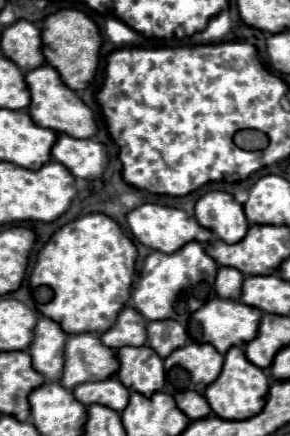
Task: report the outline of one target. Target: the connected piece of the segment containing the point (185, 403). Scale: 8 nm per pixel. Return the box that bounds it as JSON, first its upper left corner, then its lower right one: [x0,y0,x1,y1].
[175,390,211,420]

